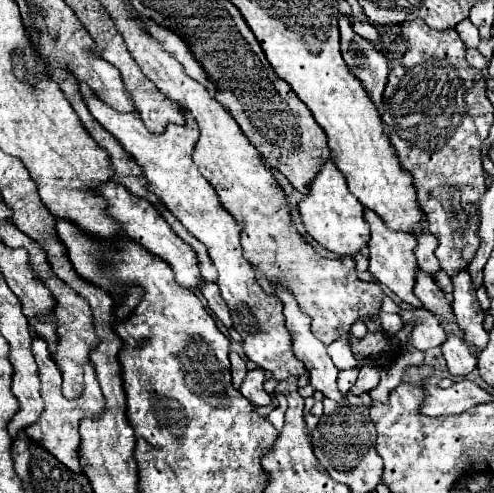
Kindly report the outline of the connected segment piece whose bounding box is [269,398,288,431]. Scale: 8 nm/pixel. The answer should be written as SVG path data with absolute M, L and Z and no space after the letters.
M279 398L278 400L281 401L281 403L277 409L273 409L273 411L269 413L269 421L275 425L277 431L281 431L281 427L284 425L284 415L288 408L288 402L286 398Z

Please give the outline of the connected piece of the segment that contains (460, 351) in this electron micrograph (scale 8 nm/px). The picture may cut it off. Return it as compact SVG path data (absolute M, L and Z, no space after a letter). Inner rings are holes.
M449 337L441 345L441 351L447 361L447 371L451 377L465 377L477 365L475 347L469 347L461 337Z

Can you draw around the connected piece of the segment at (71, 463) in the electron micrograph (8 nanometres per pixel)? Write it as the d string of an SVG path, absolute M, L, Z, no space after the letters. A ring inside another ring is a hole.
M35 337L33 339L33 355L39 367L39 377L41 377L41 397L45 401L45 413L41 415L41 421L27 427L25 433L27 437L41 445L43 449L47 449L53 457L57 457L65 467L69 467L75 473L81 473L81 465L79 465L79 443L81 443L81 435L77 431L81 419L85 419L85 415L97 415L97 411L101 411L101 407L105 407L105 397L101 395L99 383L95 379L95 369L91 365L85 367L85 389L83 395L79 399L65 399L61 395L61 371L57 369L57 365L49 359L47 353L47 345L43 339Z

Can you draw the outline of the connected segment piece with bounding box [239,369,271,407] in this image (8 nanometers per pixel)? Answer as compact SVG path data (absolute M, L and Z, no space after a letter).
M261 369L249 371L239 391L243 393L243 397L247 397L249 401L253 401L255 405L267 407L267 405L271 403L271 395L265 393L265 389L263 389L263 381L265 381L263 373L265 373L265 371L261 371Z

